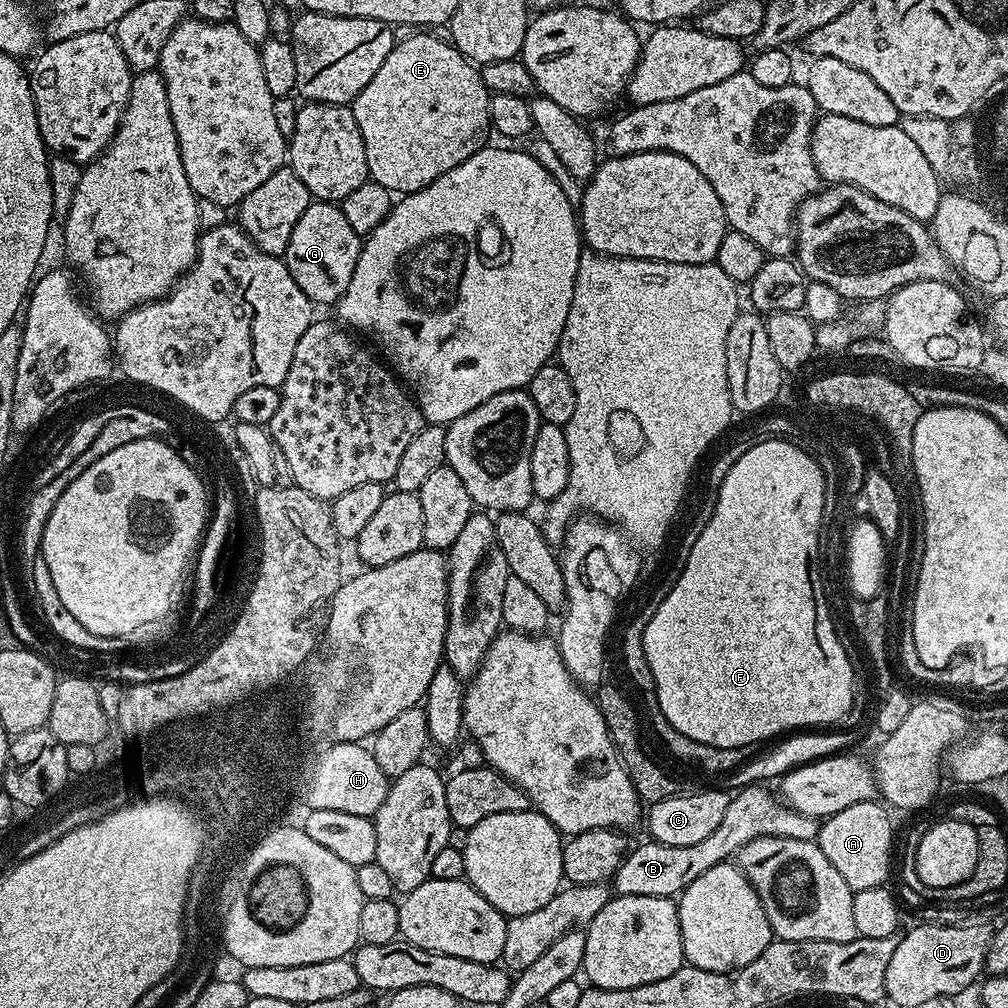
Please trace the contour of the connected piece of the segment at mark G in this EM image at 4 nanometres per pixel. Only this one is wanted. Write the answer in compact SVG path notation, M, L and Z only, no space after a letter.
M316 200L308 205L306 214L298 218L298 226L290 234L290 242L282 257L294 282L302 286L313 305L335 305L346 294L350 278L354 278L354 266L358 266L358 254L362 237L346 222L339 203Z

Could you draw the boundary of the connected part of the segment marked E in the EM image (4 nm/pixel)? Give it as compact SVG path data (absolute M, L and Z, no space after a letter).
M424 30L417 32L420 32L417 36L408 36L401 44L400 41L393 43L390 54L386 54L386 62L382 62L382 66L378 66L378 74L374 74L374 78L370 78L370 82L366 82L364 89L359 92L350 105L366 146L366 166L369 177L393 194L417 192L430 186L430 182L434 182L434 178L442 178L442 174L446 174L446 170L454 170L454 166L466 162L466 158L479 152L481 148L485 147L487 140L484 139L487 138L488 132L490 136L490 110L488 109L490 93L482 82L480 68L465 58L447 39L439 40L436 36L427 36L424 33L427 31Z

